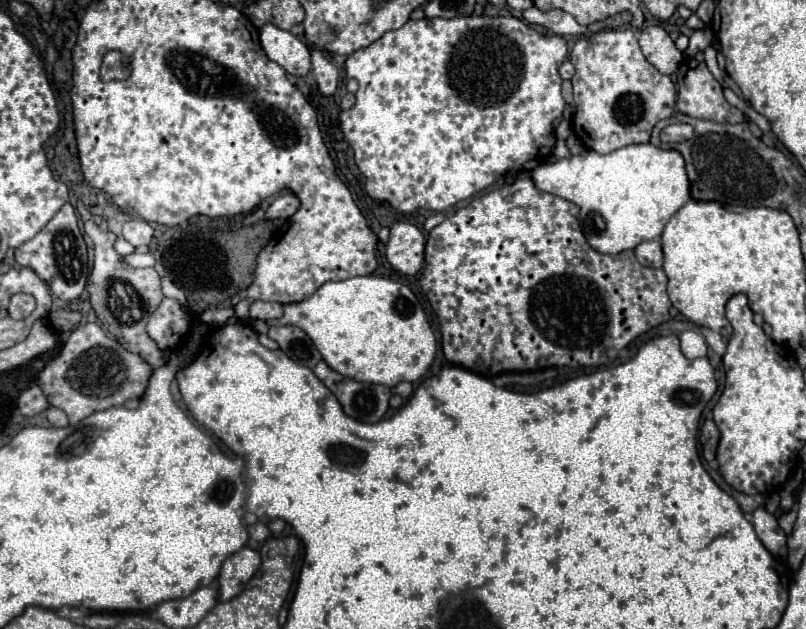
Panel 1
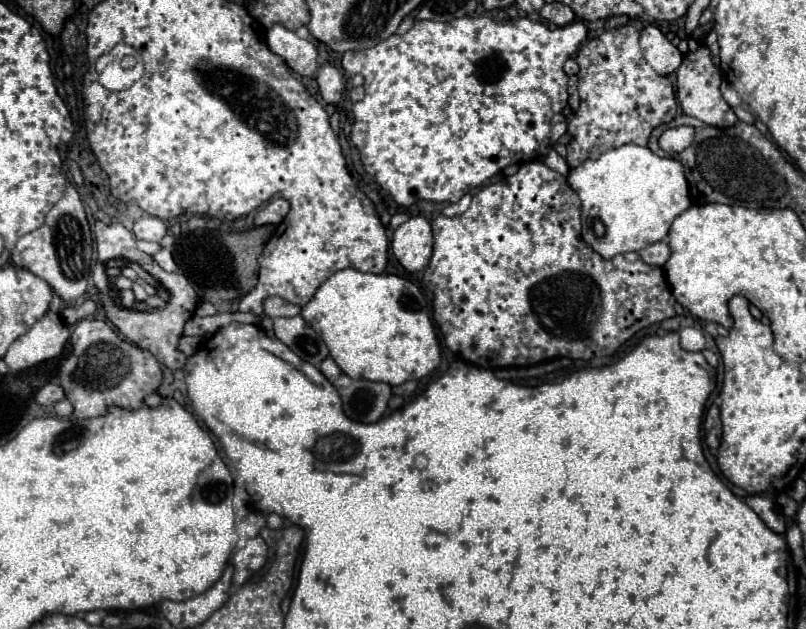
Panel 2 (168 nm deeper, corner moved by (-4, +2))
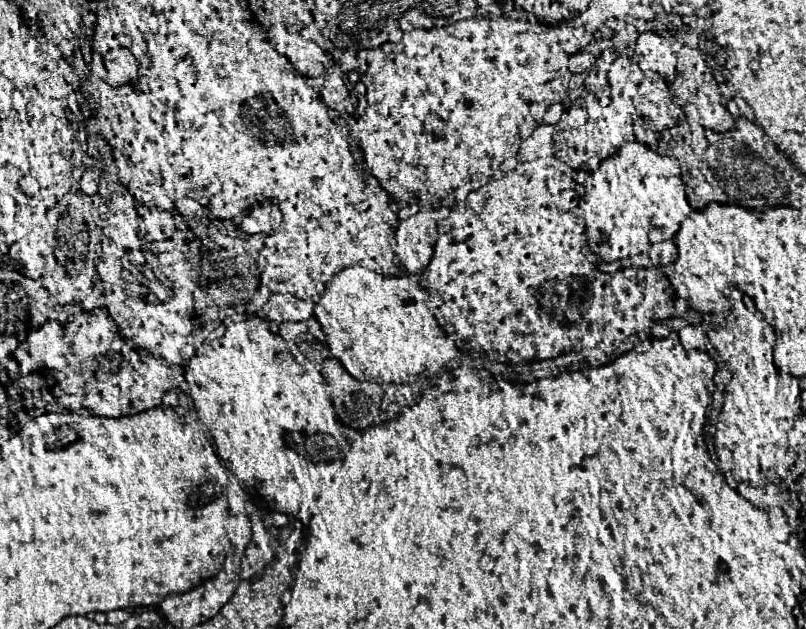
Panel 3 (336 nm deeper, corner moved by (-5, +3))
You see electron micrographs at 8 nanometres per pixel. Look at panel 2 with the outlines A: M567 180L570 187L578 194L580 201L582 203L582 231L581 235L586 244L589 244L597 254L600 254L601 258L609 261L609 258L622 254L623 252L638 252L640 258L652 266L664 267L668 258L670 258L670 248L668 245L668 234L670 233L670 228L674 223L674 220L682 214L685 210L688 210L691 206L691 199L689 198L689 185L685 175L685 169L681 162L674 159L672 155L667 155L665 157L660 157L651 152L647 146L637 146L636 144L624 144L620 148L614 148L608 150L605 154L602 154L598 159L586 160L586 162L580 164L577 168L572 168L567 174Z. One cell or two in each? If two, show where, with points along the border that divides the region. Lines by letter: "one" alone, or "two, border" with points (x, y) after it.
A: two, border (666, 239), (648, 243), (637, 251)

